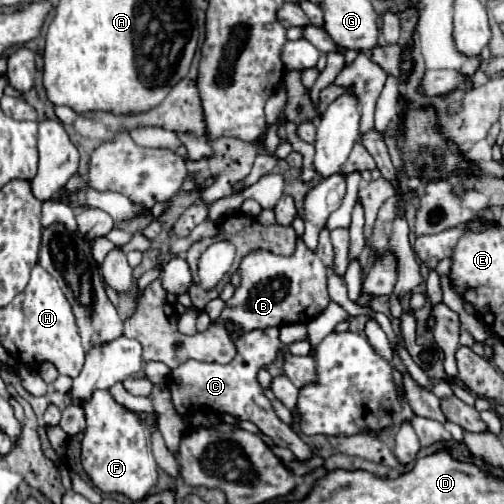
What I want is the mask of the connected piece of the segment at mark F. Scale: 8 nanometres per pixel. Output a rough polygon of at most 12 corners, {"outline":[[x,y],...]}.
{"outline":[[95,391],[81,465],[137,501],[157,481],[149,427]]}

